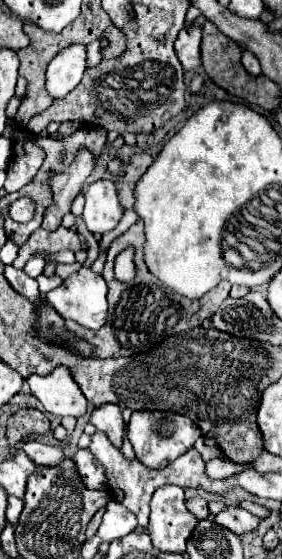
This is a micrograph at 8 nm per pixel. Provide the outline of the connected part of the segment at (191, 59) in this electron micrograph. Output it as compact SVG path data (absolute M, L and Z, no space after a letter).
M186 26L180 30L178 40L174 42L174 50L178 54L178 60L182 62L184 70L200 70L200 60L198 60L198 48L202 40L202 30L200 26Z

